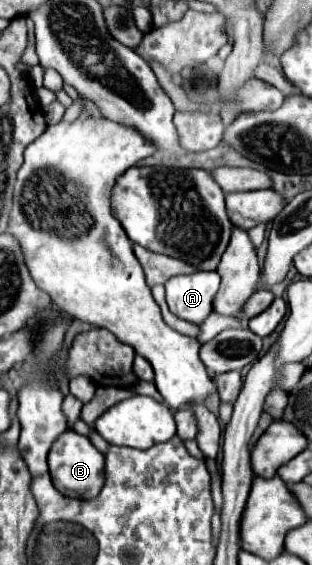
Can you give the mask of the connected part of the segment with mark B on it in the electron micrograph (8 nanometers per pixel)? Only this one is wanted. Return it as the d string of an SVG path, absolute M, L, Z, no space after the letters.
M71 429L65 431L61 437L57 437L49 451L49 473L53 485L57 487L57 491L61 491L67 497L77 497L77 499L95 497L105 483L103 465L105 465L103 453L99 453L85 435L79 435Z

